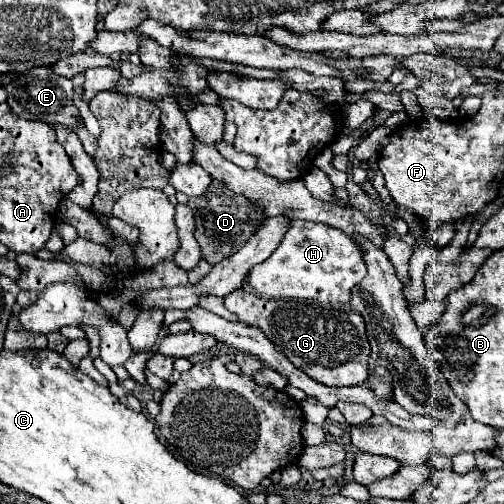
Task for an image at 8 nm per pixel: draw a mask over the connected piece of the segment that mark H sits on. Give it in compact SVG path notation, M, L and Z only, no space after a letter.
M294 220L290 230L284 234L282 244L274 250L274 254L254 266L248 274L250 286L254 288L256 294L262 298L306 298L306 300L316 300L320 304L348 304L352 296L352 288L366 276L366 264L358 250L354 250L354 242L346 238L340 230L334 230L332 226L322 226L318 222L304 222L304 220Z

